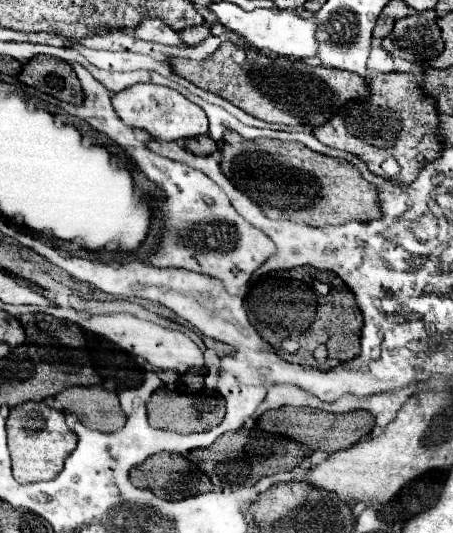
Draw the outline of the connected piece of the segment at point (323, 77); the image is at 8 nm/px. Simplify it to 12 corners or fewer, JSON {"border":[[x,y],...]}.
{"border":[[279,55],[169,65],[245,113],[323,125],[367,95],[355,73]]}

